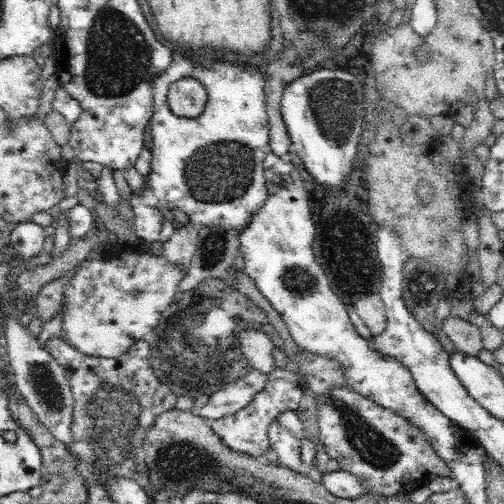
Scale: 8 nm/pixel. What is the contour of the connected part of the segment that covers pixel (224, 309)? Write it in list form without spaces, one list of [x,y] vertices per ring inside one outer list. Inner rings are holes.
[[[208,278],[196,288],[184,291],[179,298],[164,310],[158,326],[146,340],[151,344],[150,365],[162,384],[166,384],[174,395],[207,399],[228,382],[236,382],[251,371],[251,364],[244,356],[239,334],[243,330],[263,330],[269,327],[266,313],[245,294],[220,278]]]

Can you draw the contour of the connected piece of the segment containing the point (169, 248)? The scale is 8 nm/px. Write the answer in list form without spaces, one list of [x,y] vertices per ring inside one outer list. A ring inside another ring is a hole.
[[[189,220],[187,226],[180,224],[168,242],[163,243],[163,255],[170,263],[188,271],[197,250],[199,230]]]

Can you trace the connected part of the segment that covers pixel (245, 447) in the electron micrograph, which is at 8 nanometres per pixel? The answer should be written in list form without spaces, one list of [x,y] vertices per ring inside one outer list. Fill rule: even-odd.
[[[291,367],[274,368],[266,375],[264,388],[257,392],[253,399],[235,414],[226,414],[218,420],[210,421],[212,430],[230,449],[262,459],[264,452],[270,448],[267,432],[270,423],[286,410],[295,410],[302,400],[301,380]]]

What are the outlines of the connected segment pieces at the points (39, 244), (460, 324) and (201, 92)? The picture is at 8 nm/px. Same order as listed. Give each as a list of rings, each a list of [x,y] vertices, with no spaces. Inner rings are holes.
[[[31,220],[21,222],[10,235],[10,247],[12,247],[13,253],[22,255],[29,260],[32,256],[40,254],[47,237],[44,229],[44,227],[31,222]]]
[[[449,314],[442,320],[441,330],[454,343],[456,351],[468,355],[478,355],[483,350],[482,333],[479,323],[470,323]]]
[[[180,78],[172,82],[167,92],[167,103],[176,116],[196,118],[207,103],[207,90],[197,78]]]

